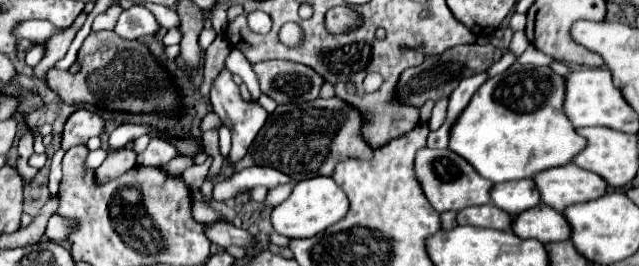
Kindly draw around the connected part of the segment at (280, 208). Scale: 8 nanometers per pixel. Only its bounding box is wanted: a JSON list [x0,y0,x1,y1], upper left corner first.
[271,177,349,239]

